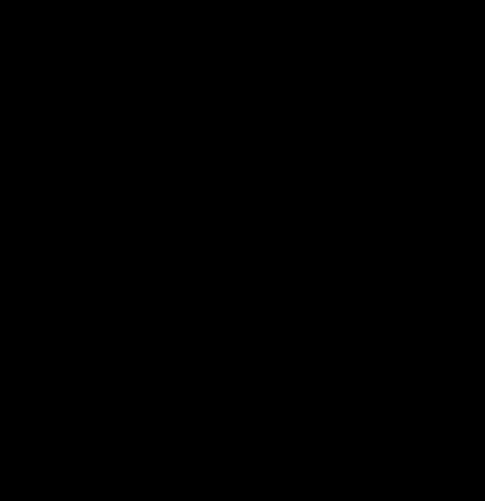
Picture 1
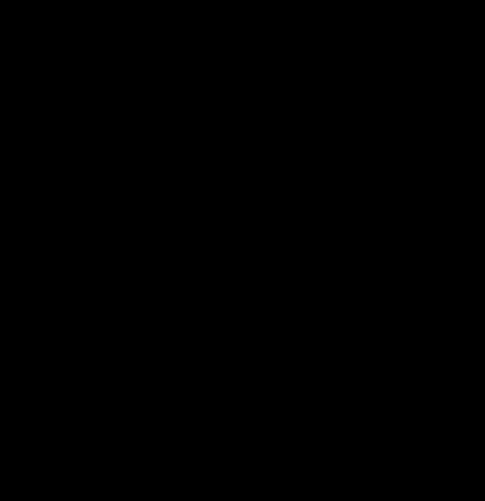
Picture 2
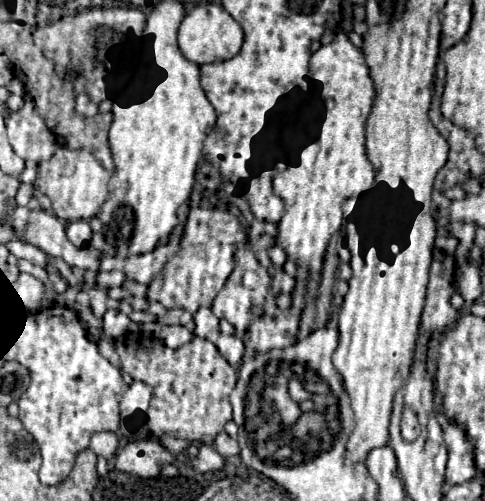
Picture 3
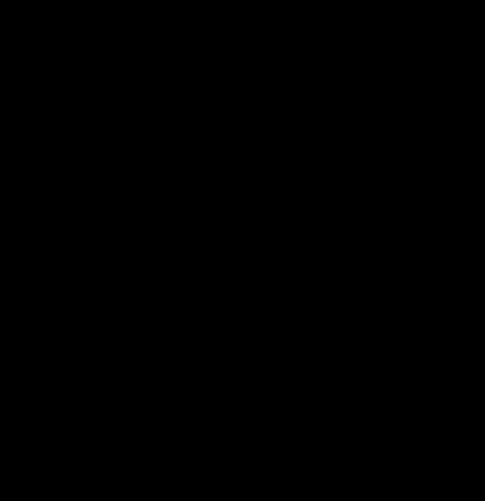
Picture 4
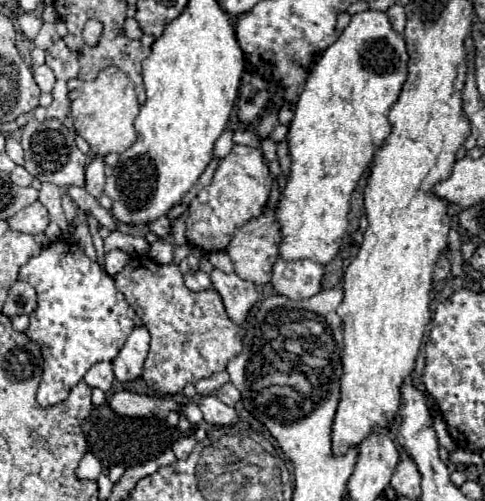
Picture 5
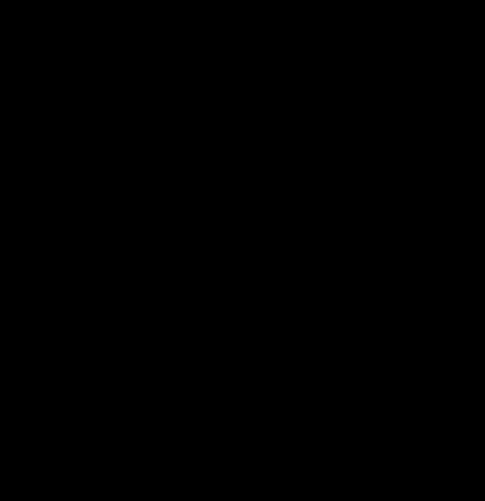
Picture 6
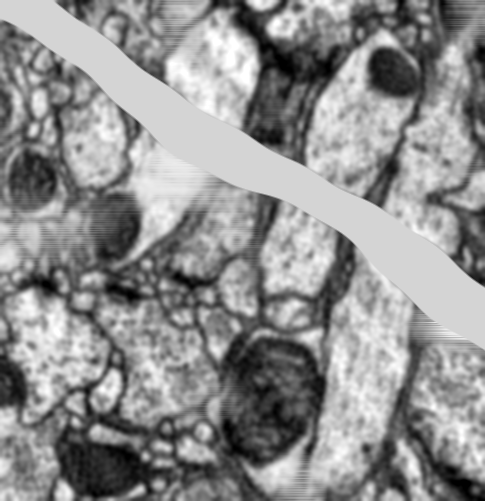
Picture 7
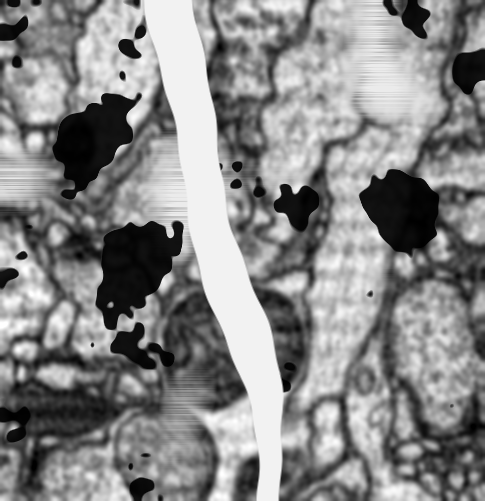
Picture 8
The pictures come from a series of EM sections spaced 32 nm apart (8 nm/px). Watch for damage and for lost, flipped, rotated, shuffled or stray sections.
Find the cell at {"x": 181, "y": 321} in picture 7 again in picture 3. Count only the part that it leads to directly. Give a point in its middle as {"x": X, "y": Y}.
{"x": 174, "y": 336}

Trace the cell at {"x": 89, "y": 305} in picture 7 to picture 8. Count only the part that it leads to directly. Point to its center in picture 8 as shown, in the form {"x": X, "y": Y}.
{"x": 58, "y": 235}

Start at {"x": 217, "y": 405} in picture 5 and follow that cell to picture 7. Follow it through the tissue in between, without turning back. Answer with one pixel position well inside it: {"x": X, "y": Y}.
{"x": 189, "y": 453}

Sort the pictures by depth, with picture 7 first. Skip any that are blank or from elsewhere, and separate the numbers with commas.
7, 5, 8, 3

